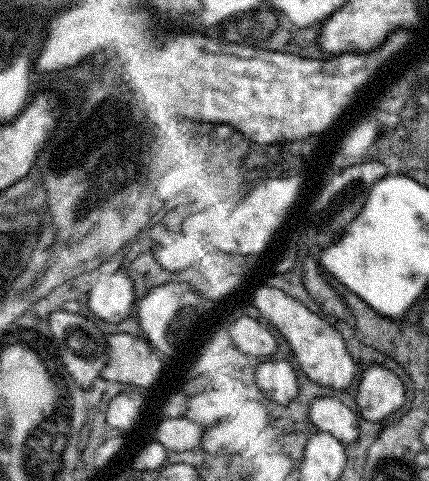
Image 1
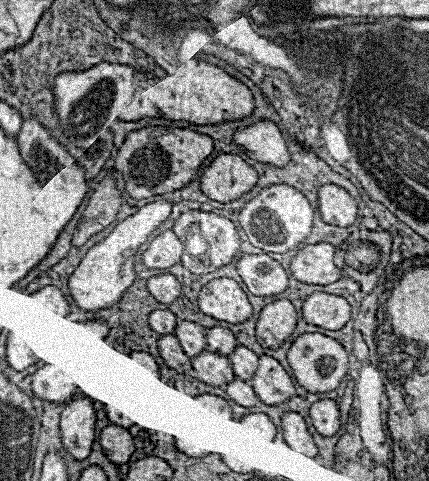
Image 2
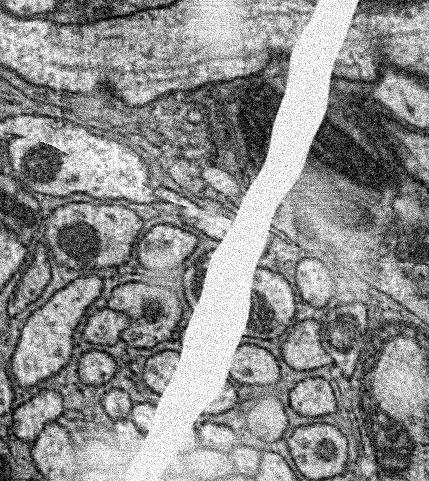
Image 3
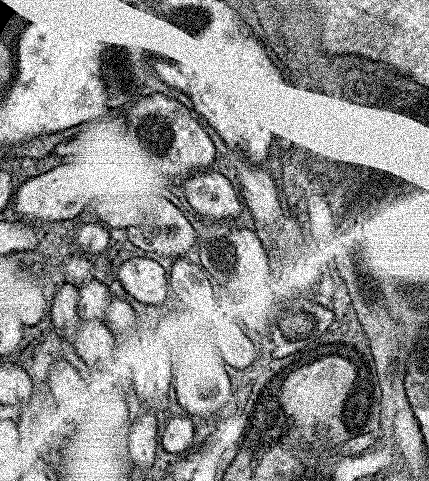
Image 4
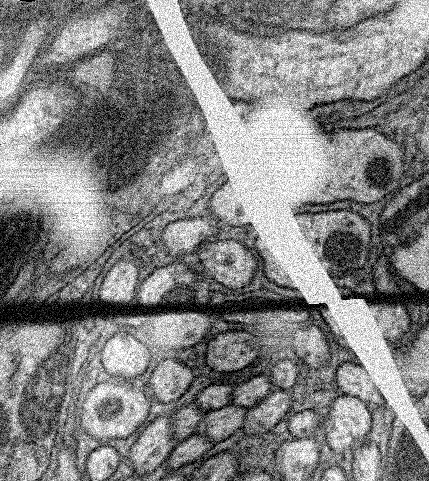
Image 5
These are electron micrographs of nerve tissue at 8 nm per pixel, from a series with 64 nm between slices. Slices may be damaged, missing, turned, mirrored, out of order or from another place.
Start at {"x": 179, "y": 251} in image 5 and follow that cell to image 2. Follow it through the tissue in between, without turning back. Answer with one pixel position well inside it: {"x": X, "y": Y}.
{"x": 262, "y": 141}

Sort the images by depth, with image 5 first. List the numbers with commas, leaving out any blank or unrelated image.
5, 1, 3, 4, 2

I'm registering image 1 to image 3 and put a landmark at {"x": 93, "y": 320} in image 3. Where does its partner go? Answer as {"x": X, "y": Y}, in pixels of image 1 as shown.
{"x": 267, "y": 330}

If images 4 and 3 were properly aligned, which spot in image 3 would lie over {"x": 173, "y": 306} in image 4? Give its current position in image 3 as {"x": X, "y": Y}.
{"x": 248, "y": 395}

